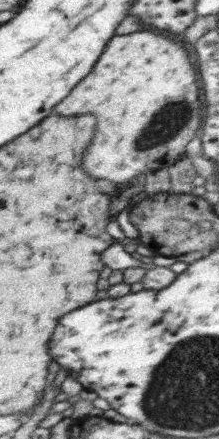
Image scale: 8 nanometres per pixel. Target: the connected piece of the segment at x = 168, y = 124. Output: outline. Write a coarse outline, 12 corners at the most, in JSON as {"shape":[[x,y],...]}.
{"shape":[[115,35],[55,107],[97,117],[85,171],[115,185],[186,155],[197,69]]}

